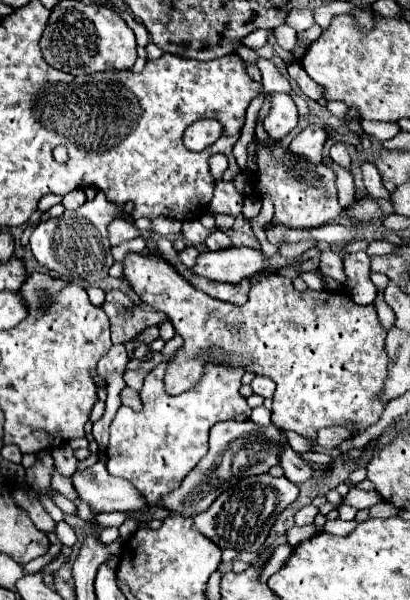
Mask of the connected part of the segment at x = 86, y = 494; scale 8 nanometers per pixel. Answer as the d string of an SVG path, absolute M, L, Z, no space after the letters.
M97 460L91 468L73 474L73 484L79 498L85 500L95 512L129 512L147 506L147 500L137 488L121 478L113 478L103 460Z

